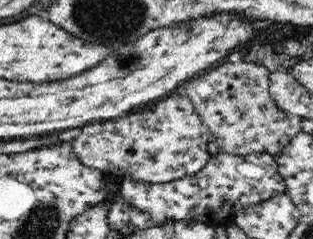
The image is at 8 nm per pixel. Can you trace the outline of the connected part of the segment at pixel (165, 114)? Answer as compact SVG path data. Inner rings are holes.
M173 92L173 96L163 97L143 112L85 125L71 145L87 166L118 179L128 177L157 184L200 173L218 152L213 140L210 130L197 115L193 101L187 95Z

